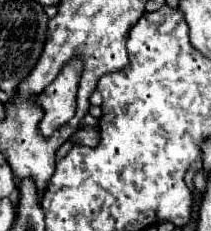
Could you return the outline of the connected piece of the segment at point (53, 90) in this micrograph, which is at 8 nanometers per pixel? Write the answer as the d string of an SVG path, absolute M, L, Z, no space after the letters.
M70 61L62 73L48 85L48 89L38 95L38 105L44 107L44 119L40 121L40 131L50 137L68 119L74 117L74 99L78 89L78 75L82 63Z

